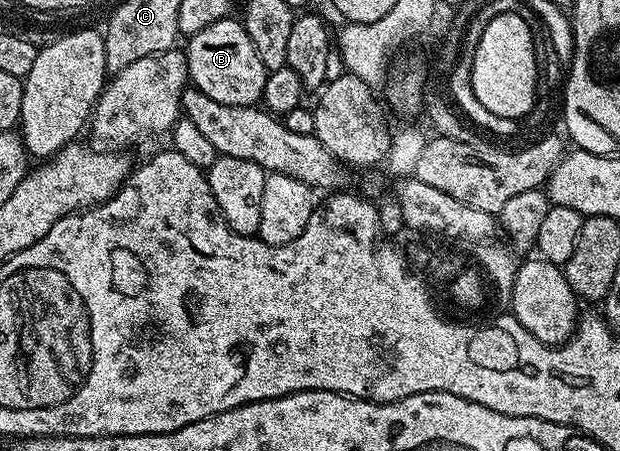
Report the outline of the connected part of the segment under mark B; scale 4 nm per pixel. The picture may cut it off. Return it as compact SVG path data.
M240 18L215 21L215 25L207 25L207 29L188 36L187 43L189 47L186 46L184 52L189 66L189 83L196 90L222 105L252 107L262 102L267 72Z

